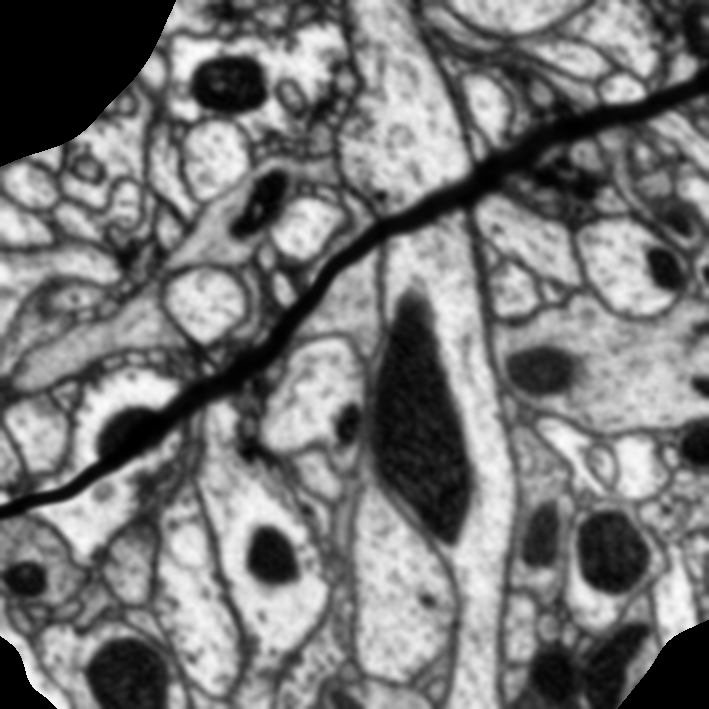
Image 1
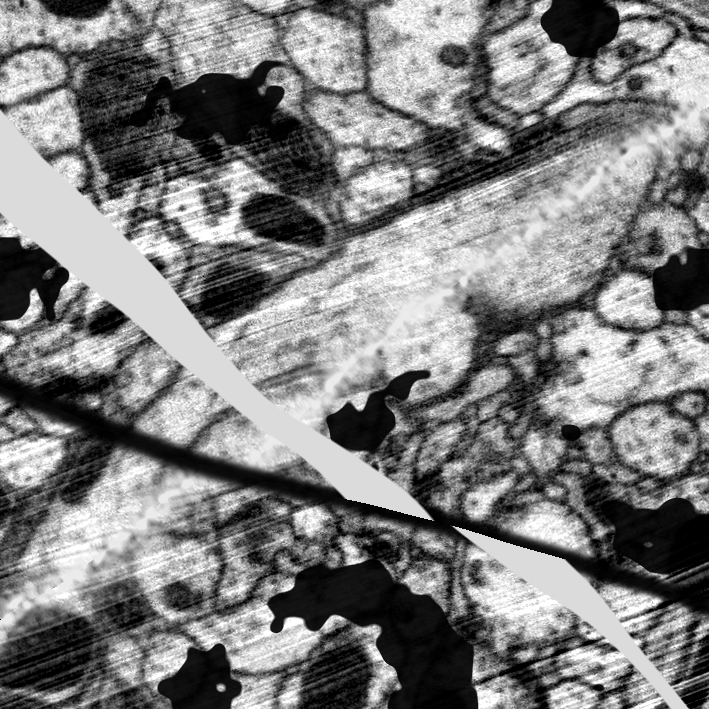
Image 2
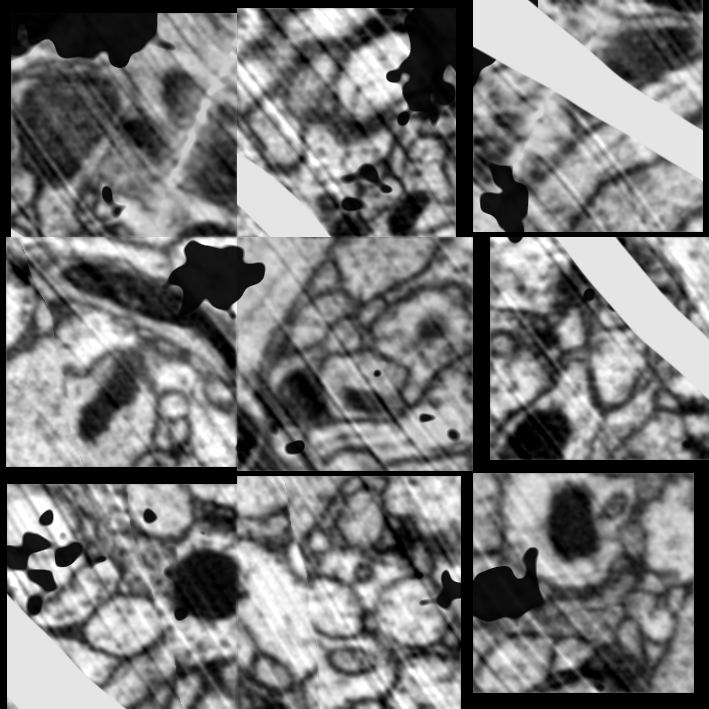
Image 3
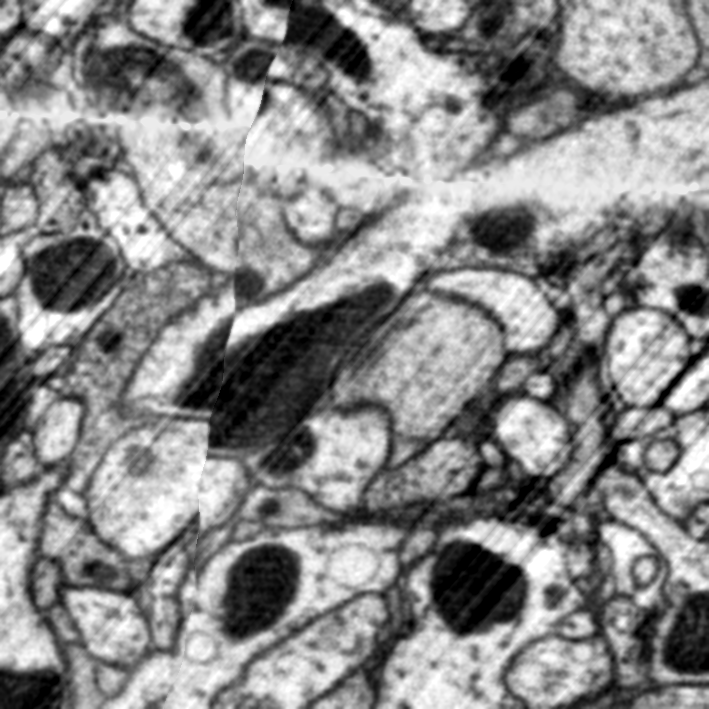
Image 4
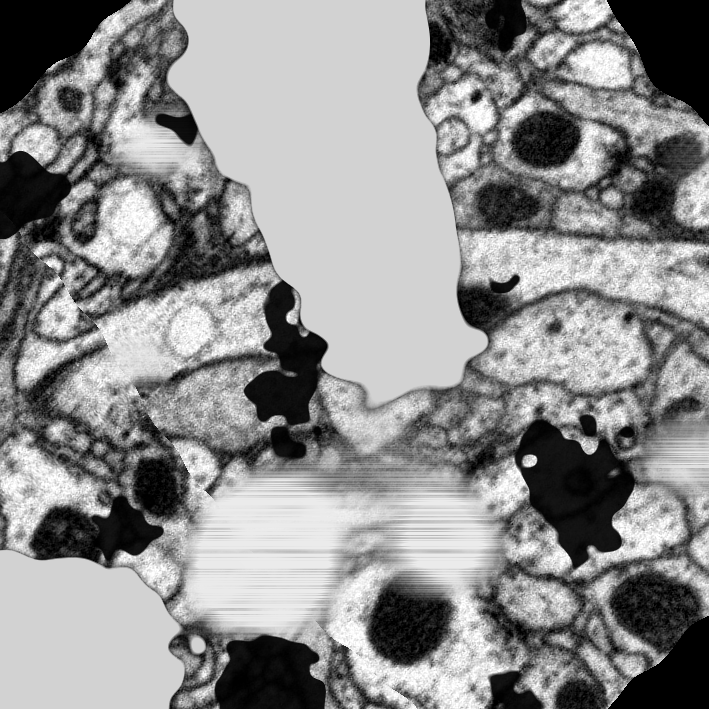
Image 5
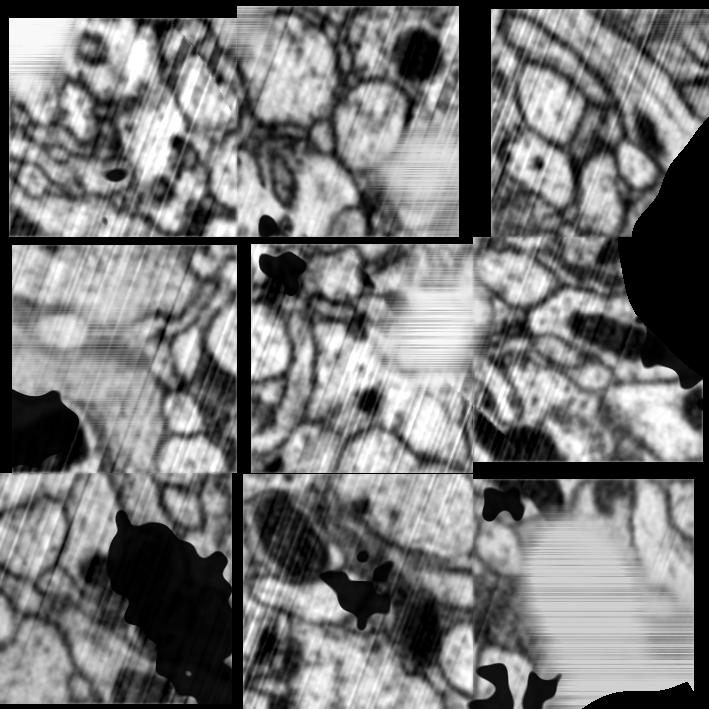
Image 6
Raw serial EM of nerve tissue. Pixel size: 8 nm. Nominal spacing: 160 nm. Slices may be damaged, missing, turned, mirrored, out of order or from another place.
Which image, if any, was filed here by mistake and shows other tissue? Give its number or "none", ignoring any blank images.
none

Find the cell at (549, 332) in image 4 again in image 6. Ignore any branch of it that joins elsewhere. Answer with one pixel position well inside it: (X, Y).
(235, 173)

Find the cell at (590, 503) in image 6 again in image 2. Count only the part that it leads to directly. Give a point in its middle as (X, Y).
(180, 578)

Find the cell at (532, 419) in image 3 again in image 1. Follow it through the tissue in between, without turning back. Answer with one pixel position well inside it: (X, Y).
(120, 683)

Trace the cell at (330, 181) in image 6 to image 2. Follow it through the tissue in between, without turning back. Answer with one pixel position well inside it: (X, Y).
(595, 374)

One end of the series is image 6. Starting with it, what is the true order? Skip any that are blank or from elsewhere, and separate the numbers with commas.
6, 3, 2, 5, 1, 4

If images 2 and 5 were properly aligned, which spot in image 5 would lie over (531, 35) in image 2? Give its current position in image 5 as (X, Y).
(107, 211)

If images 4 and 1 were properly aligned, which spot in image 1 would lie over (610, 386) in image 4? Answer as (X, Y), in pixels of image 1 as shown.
(214, 204)

